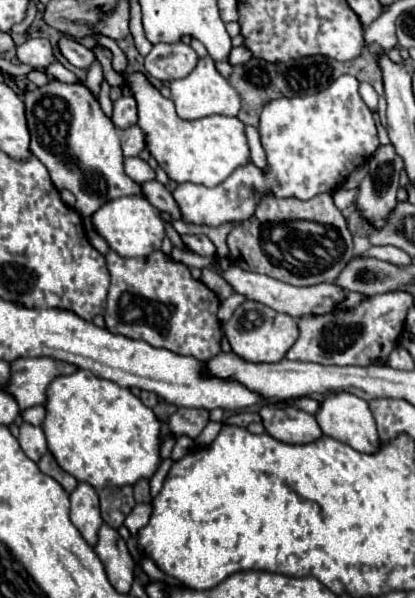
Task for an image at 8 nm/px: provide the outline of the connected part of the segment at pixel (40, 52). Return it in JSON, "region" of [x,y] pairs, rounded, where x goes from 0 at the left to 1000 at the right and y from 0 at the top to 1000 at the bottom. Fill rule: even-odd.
{"region":[[[70,64],[65,70],[55,70],[41,80],[41,97],[55,107],[84,110],[84,114],[108,114],[128,104],[137,104],[133,90],[128,90],[128,77],[113,64]]]}

